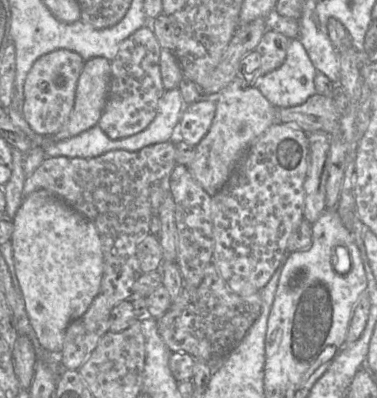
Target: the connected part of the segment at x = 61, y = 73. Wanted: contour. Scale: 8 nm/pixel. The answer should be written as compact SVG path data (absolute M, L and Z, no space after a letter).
M66 49L55 50L35 61L24 85L23 117L39 135L52 136L67 123L75 103L77 82L84 63L78 53Z

